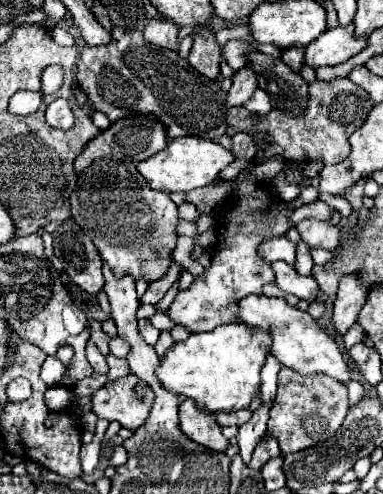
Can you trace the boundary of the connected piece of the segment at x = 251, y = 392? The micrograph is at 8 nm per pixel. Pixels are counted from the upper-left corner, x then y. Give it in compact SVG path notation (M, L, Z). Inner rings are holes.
M243 322L217 326L211 332L197 332L185 342L177 342L173 350L165 354L157 368L157 376L167 390L193 398L203 410L243 410L249 408L261 388L259 372L271 354L269 340L269 332L261 332L261 328L251 328Z

